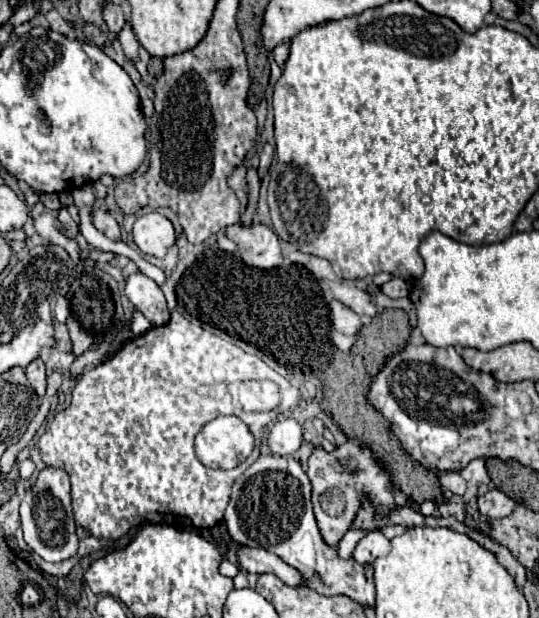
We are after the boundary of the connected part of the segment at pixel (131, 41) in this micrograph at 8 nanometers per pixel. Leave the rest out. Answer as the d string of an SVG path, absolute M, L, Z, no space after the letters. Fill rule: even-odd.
M126 22L124 24L124 28L118 32L118 40L120 40L120 44L122 44L122 50L124 50L124 54L126 54L126 58L128 60L136 60L138 58L138 40L136 40L136 34L132 32L132 26L130 26L130 22Z

